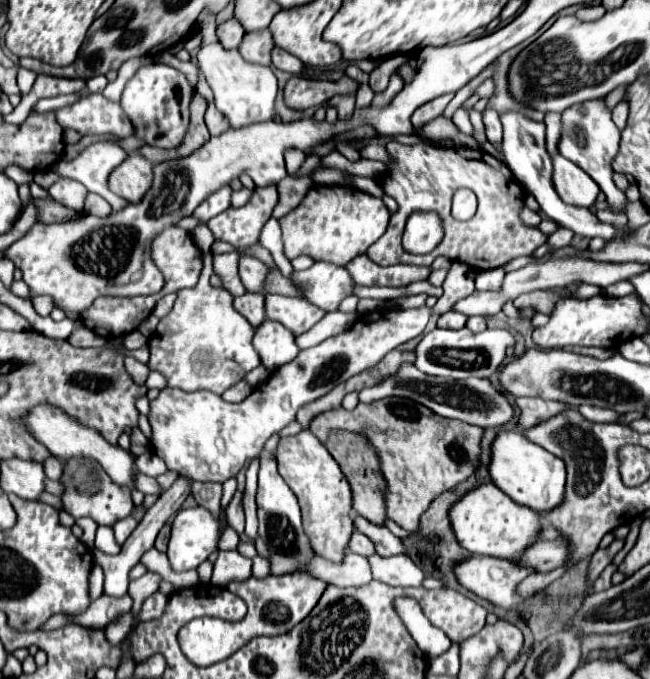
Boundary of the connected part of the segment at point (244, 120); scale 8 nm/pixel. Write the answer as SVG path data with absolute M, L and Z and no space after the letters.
M220 42L200 48L198 66L208 86L214 92L216 108L230 120L232 128L240 128L264 120L278 120L278 116L274 116L274 98L278 86L276 86L276 76L268 66L244 62L238 50L224 50Z

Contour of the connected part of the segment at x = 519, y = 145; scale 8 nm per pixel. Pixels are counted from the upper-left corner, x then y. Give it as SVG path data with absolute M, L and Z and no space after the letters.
M508 112L502 116L502 126L504 126L504 142L502 142L502 150L506 156L506 166L512 170L512 174L516 176L516 180L534 194L534 198L538 200L540 208L544 210L544 214L548 218L552 218L554 222L558 222L562 228L572 230L574 234L580 236L600 236L604 240L610 238L620 238L620 234L628 234L628 226L624 228L614 228L612 224L604 224L600 222L594 212L590 212L588 208L578 208L578 206L570 206L564 204L560 200L560 196L554 190L552 184L552 156L546 150L546 126L542 122L532 122L528 118L524 118L520 112Z

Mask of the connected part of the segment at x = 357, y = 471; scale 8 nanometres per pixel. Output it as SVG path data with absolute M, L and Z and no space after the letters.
M346 430L330 432L324 446L330 450L332 458L338 462L338 466L342 468L342 472L344 472L348 484L350 484L350 490L352 490L352 508L360 516L368 518L370 522L382 524L384 518L386 518L386 512L384 512L386 482L384 482L384 476L380 472L380 464L378 464L378 456L376 456L374 448L368 446L368 442L362 436L346 432Z

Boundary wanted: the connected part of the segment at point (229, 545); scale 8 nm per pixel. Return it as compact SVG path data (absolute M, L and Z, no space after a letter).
M224 524L224 530L222 530L222 538L220 538L218 548L220 550L236 550L238 542L240 542L240 536L236 534L236 530L230 524Z

